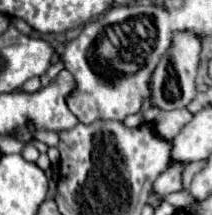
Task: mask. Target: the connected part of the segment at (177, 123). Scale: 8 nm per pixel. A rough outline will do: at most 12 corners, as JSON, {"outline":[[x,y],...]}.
{"outline":[[187,108],[161,112],[155,128],[163,138],[173,140],[191,120]]}

